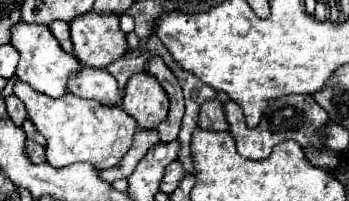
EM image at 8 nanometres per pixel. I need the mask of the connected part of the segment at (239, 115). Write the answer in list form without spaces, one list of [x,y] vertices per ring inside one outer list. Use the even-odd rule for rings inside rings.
[[[286,95],[286,97],[270,101],[268,111],[264,113],[262,123],[256,129],[246,127],[244,113],[238,103],[228,101],[224,109],[226,109],[228,123],[230,123],[230,133],[236,139],[236,149],[246,159],[266,159],[272,153],[272,147],[286,139],[294,139],[302,149],[316,149],[316,151],[326,149],[326,139],[322,139],[322,129],[330,123],[330,117],[312,99],[312,95]]]

